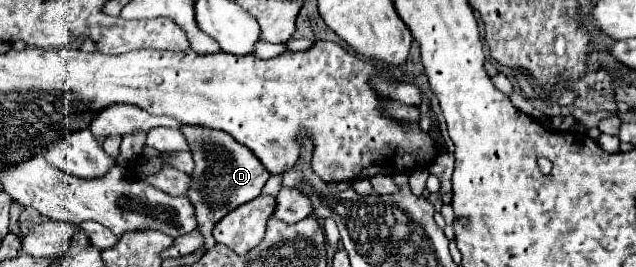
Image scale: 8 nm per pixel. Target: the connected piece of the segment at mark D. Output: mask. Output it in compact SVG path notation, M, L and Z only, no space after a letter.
M181 125L181 133L185 135L191 155L195 159L187 197L191 199L195 207L197 227L201 235L205 237L203 251L207 251L209 247L215 245L215 239L211 233L215 223L219 223L219 219L223 219L229 211L261 195L261 189L271 175L247 147L237 143L225 131L217 131L217 129L209 129L201 125Z

